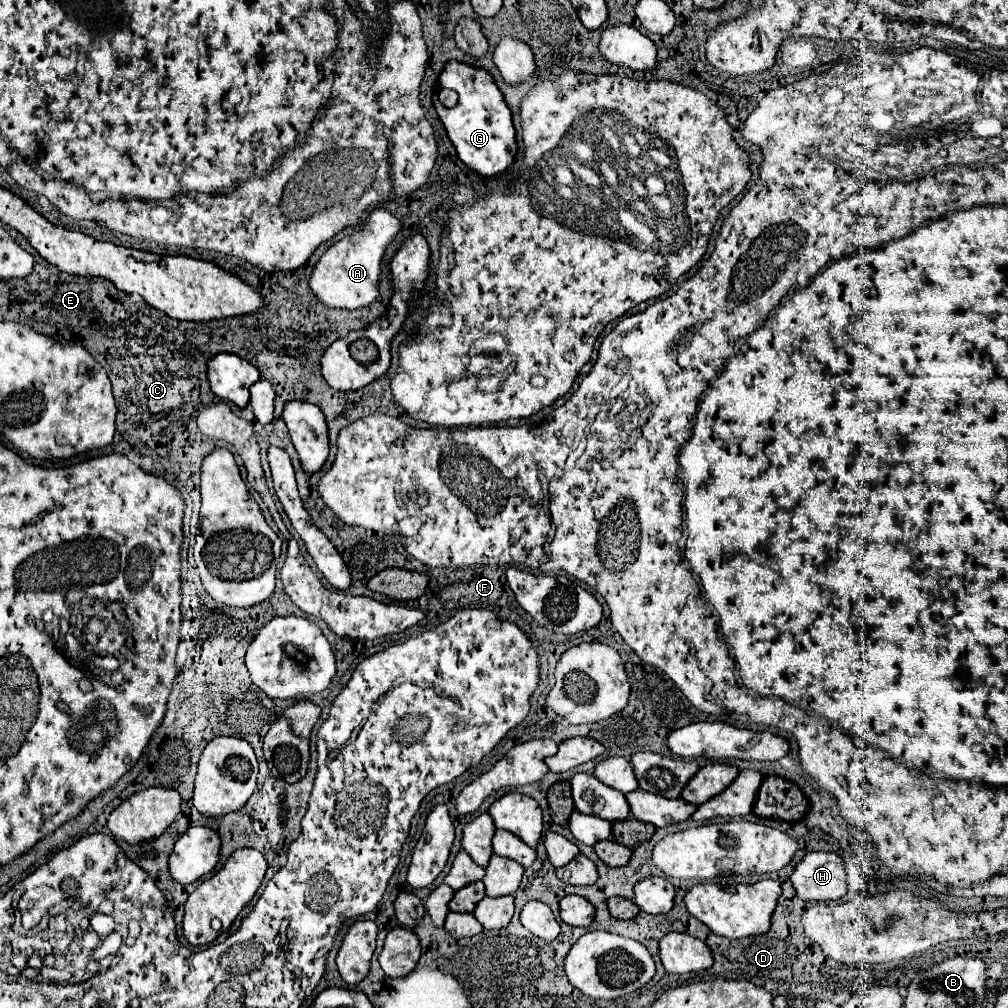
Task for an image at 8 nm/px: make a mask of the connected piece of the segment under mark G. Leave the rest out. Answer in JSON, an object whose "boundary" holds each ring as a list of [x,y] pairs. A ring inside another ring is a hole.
{"boundary":[[[448,62],[440,74],[438,84],[440,88],[458,92],[458,104],[454,108],[446,108],[438,96],[434,96],[434,108],[448,132],[448,138],[456,146],[458,158],[482,178],[492,178],[506,172],[514,164],[518,152],[516,130],[512,124],[512,112],[506,106],[504,96],[494,84],[492,76],[484,68],[474,68],[462,62]]]}

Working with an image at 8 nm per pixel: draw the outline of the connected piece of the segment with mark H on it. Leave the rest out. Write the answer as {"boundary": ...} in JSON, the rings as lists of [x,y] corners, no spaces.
{"boundary":[[[808,852],[794,868],[790,882],[802,900],[838,900],[846,894],[844,862],[832,852]]]}

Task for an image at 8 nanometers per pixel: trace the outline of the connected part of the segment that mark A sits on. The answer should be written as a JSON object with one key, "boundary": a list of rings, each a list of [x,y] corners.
{"boundary":[[[378,208],[370,214],[370,220],[362,226],[362,230],[352,232],[350,236],[344,236],[340,242],[330,246],[324,256],[318,260],[318,264],[312,270],[310,276],[310,288],[314,294],[330,308],[344,308],[344,310],[356,310],[370,306],[378,300],[378,282],[382,274],[382,256],[386,254],[388,246],[394,242],[394,238],[402,232],[402,222],[392,216],[388,210]]]}

